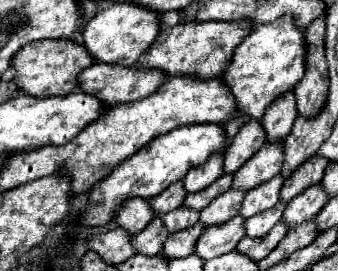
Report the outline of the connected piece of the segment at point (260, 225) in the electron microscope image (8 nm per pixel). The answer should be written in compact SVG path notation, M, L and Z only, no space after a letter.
M278 202L276 206L272 206L272 210L264 210L256 216L246 218L246 234L254 236L254 238L266 236L268 230L282 218L284 208L286 208L286 202Z

